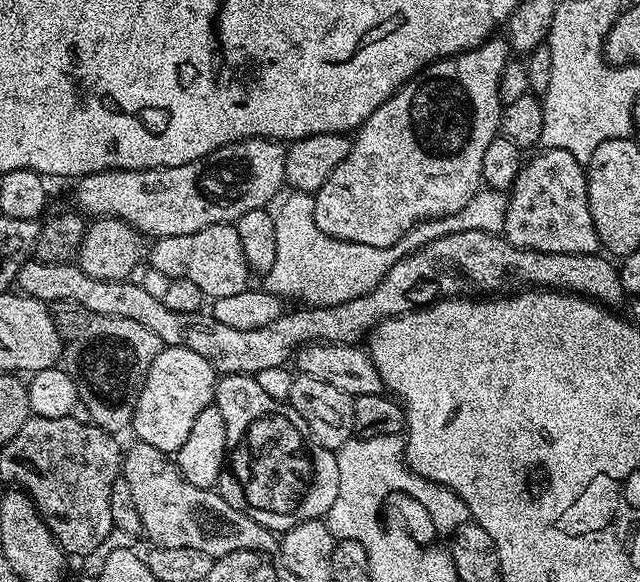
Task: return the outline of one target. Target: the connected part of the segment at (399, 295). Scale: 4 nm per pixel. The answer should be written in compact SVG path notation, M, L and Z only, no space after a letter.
M460 231L452 235L444 235L414 253L407 253L386 272L384 279L380 279L380 283L376 283L376 287L372 291L368 291L356 299L325 307L298 307L295 308L298 309L295 313L283 312L282 316L277 317L274 321L269 321L267 325L251 327L248 331L236 331L236 327L224 327L224 323L217 321L209 312L185 313L182 309L169 309L156 294L149 293L142 285L130 285L129 280L92 279L92 275L84 275L84 271L77 263L44 263L37 259L28 260L24 263L24 267L20 267L16 285L21 292L28 294L29 297L35 297L47 303L52 301L80 303L80 307L84 307L94 317L133 319L143 327L148 327L148 331L152 331L152 335L161 339L163 346L175 345L176 347L184 347L188 351L196 351L196 355L208 359L208 363L212 363L212 367L219 374L245 373L253 375L265 371L267 367L286 365L293 358L295 352L304 345L311 343L359 344L379 321L387 317L398 317L402 313L411 312L415 307L425 307L431 304L436 297L434 289L438 289L437 296L442 299L467 295L494 295L499 292L498 285L504 284L506 277L510 277L512 284L518 285L514 287L533 287L535 289L553 289L563 293L577 293L607 307L618 307L618 304L621 306L624 301L622 274L619 266L609 256L599 255L598 253L589 253L588 255L541 253L531 249L518 249L511 241L506 240L505 236L485 233L484 231Z

